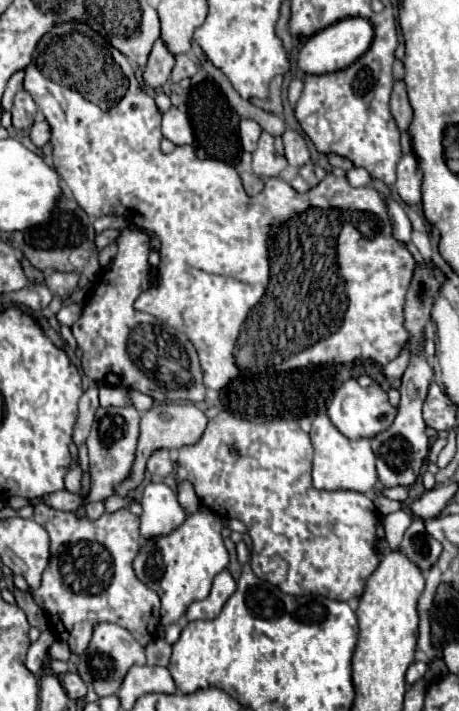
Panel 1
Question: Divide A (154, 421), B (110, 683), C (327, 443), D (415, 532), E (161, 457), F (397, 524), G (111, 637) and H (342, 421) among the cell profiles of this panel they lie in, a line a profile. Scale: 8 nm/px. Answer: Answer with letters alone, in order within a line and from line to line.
A
B G
C
D
E
F
H

